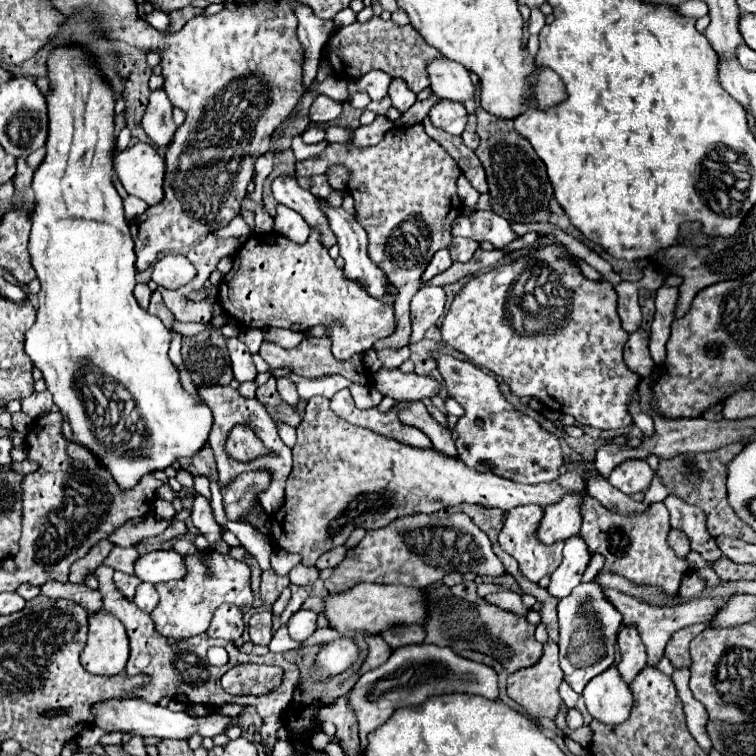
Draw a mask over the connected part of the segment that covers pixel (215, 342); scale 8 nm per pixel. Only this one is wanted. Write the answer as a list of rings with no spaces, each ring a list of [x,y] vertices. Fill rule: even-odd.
[[[220,330],[184,336],[182,360],[190,368],[194,386],[228,386],[234,380],[228,350]]]

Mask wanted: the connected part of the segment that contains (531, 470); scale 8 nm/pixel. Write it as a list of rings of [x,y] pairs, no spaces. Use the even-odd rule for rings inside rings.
[[[434,354],[434,358],[438,360],[438,370],[448,394],[464,408],[464,416],[460,416],[454,426],[458,434],[456,448],[464,464],[478,472],[492,472],[520,484],[552,482],[560,476],[564,454],[556,434],[544,430],[532,416],[516,410],[502,394],[496,378],[474,364],[448,354]]]

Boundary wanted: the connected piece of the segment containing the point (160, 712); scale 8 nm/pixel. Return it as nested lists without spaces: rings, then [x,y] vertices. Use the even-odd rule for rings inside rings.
[[[130,698],[130,700],[106,700],[94,706],[96,714],[96,726],[110,730],[110,732],[128,732],[132,736],[160,736],[160,738],[178,738],[186,740],[194,734],[200,734],[202,738],[218,736],[224,734],[230,724],[238,724],[240,716],[222,716],[218,712],[210,712],[206,716],[190,716],[186,712],[170,712],[168,708],[162,708],[160,704],[150,704],[140,698]]]

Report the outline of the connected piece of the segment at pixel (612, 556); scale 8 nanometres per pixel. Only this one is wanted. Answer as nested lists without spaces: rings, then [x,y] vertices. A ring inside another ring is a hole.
[[[586,496],[582,504],[582,520],[580,536],[586,540],[590,552],[600,552],[606,558],[604,570],[618,572],[636,584],[656,584],[668,594],[678,592],[680,578],[688,572],[688,564],[686,560],[676,558],[672,548],[666,544],[670,524],[668,510],[662,502],[652,504],[646,512],[632,512],[624,516],[604,508],[592,496]]]

